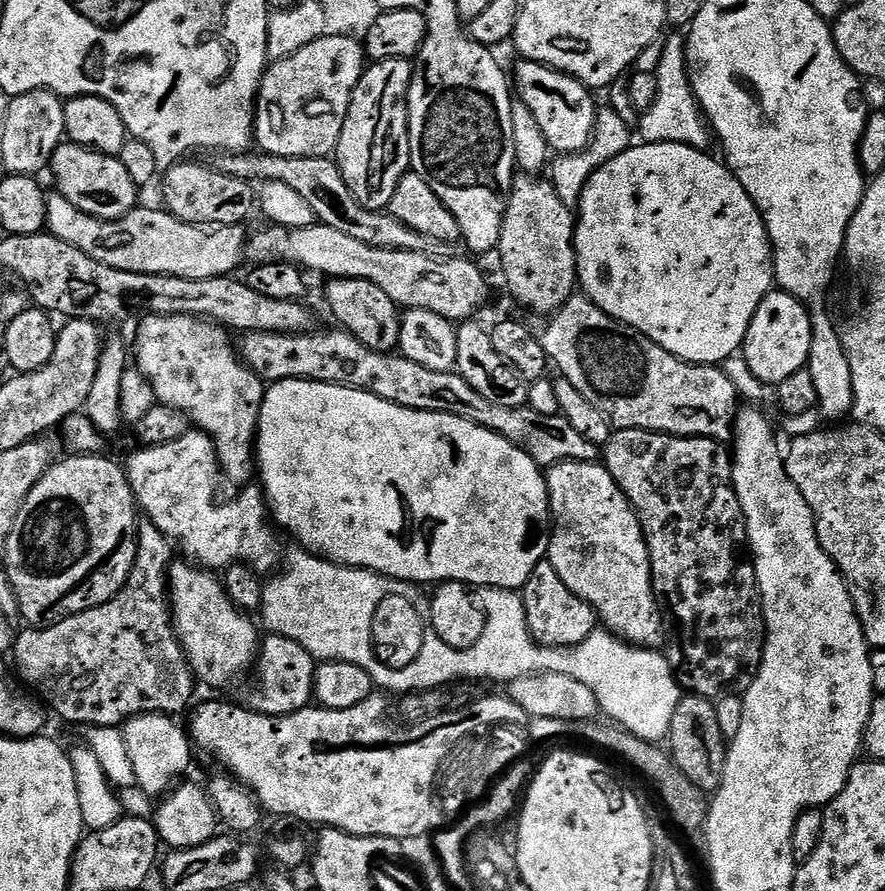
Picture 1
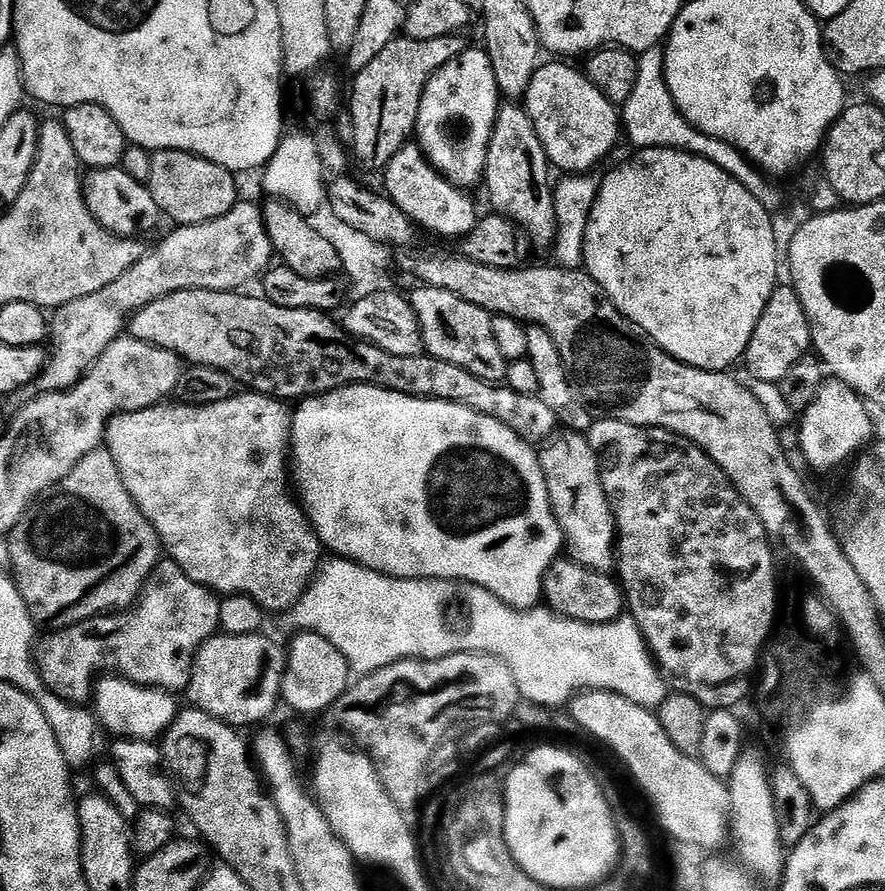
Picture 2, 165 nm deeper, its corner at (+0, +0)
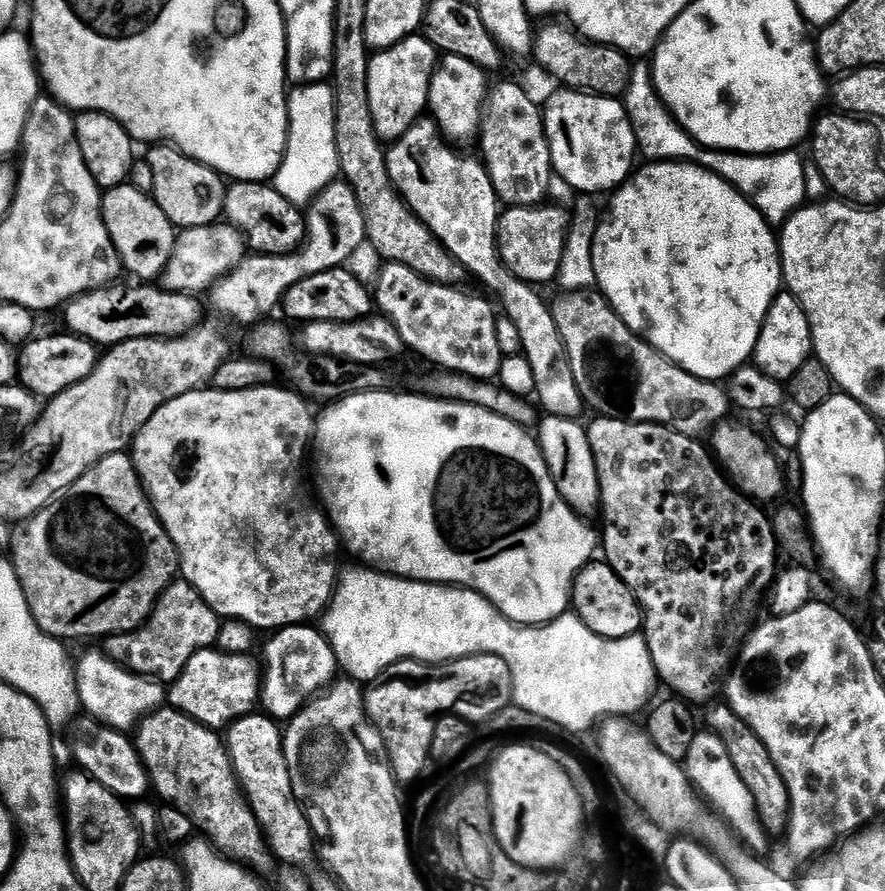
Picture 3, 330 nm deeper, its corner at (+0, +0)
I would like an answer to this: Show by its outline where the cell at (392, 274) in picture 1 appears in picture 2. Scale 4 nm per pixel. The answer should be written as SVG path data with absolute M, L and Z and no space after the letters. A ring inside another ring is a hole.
M238 202L222 218L214 218L210 222L201 224L186 224L171 229L173 232L157 246L156 249L145 251L144 257L122 278L110 282L110 286L102 286L94 294L86 294L86 298L78 298L74 302L66 302L55 309L50 316L50 355L43 372L40 373L38 388L41 393L45 392L67 392L79 383L98 360L119 336L125 335L126 325L137 312L141 312L146 306L158 302L175 292L182 290L210 290L211 292L234 292L243 289L243 284L248 284L252 279L269 271L272 258L274 260L274 249L272 239L268 236L268 225L264 220L261 205L244 204Z

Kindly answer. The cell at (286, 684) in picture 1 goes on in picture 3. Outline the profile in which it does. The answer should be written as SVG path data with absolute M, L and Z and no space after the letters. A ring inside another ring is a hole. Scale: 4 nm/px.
M217 648L199 651L171 681L166 692L169 705L210 729L225 729L259 701L260 670L250 659L249 655L232 655Z

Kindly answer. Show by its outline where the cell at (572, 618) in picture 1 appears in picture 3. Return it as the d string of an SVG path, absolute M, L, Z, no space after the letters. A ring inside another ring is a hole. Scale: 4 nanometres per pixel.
M606 562L587 564L576 575L576 580L572 583L571 607L587 628L607 640L637 635L644 626L644 612L636 601L635 594Z

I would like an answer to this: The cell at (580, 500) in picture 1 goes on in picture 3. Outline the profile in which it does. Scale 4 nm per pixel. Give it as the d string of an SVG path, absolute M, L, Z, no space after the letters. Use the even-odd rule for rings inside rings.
M545 415L538 424L538 429L540 428L538 443L546 466L558 490L564 495L565 502L585 513L592 511L595 513L600 502L600 483L594 466L594 454L590 450L588 430L583 423L581 425L580 423L579 419L571 420L562 416Z

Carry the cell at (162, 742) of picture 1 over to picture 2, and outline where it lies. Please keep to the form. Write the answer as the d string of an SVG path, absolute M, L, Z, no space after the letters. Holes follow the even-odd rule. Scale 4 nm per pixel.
M104 678L95 685L94 707L99 723L113 732L113 737L130 740L159 741L176 720L177 697L158 688L146 688L123 678Z

